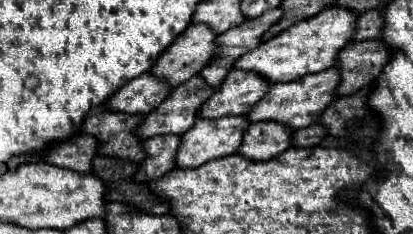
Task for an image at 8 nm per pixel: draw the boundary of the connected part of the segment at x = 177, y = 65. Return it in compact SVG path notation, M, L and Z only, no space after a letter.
M205 24L189 26L167 50L161 52L149 72L171 86L187 82L187 78L199 74L199 70L211 60L211 54L215 52L215 38L215 32Z

